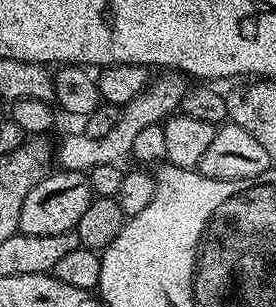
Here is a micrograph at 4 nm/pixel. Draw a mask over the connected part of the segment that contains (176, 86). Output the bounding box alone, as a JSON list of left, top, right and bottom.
[55,70,187,174]

